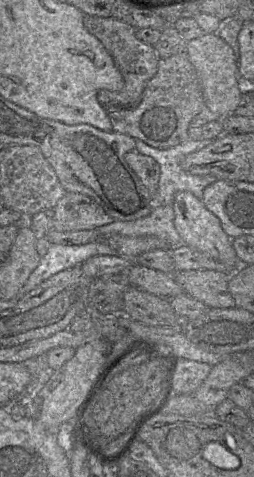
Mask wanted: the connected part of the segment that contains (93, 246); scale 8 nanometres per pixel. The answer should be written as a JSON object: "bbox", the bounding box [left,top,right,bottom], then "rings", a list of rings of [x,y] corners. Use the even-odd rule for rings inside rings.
{"bbox":[21,240,117,293],"rings":[[[104,240],[82,245],[51,244],[46,255],[40,258],[39,265],[22,287],[21,293],[28,293],[58,272],[81,265],[98,255],[117,254]]]}

